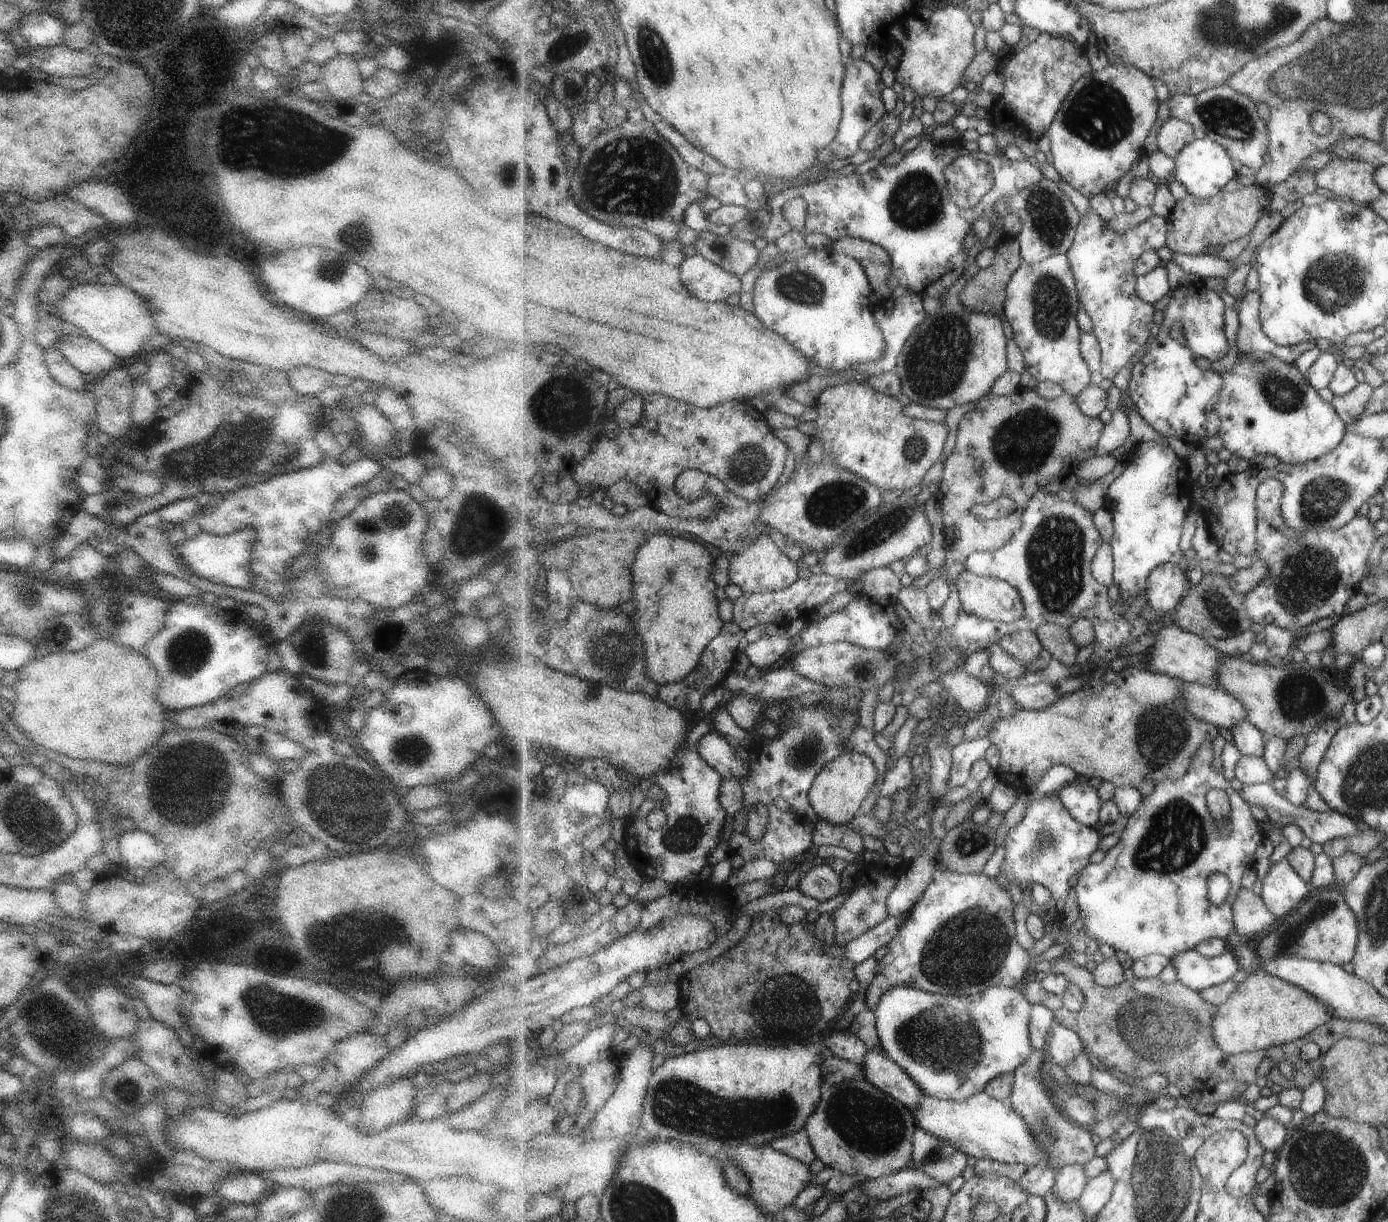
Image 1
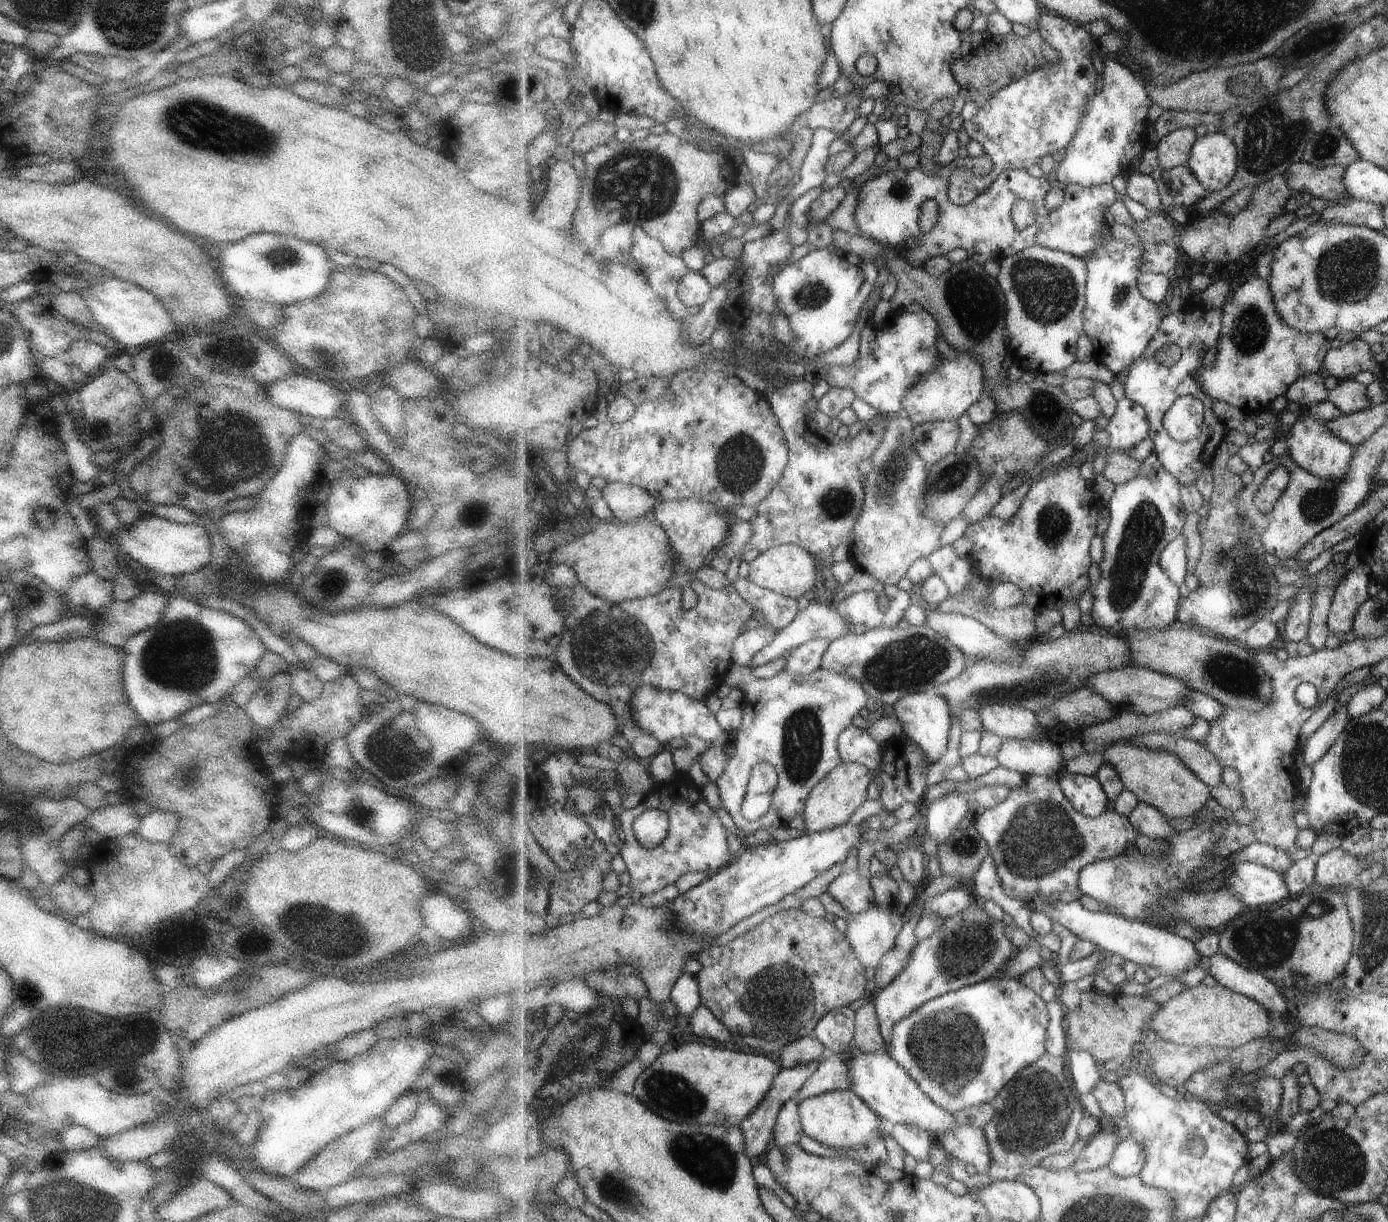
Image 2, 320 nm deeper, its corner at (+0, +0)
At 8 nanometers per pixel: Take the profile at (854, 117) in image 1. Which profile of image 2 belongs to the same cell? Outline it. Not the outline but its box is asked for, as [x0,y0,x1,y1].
[793,87,863,134]

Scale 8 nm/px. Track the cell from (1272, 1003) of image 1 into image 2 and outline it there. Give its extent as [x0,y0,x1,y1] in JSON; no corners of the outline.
[1148,983,1272,1049]

